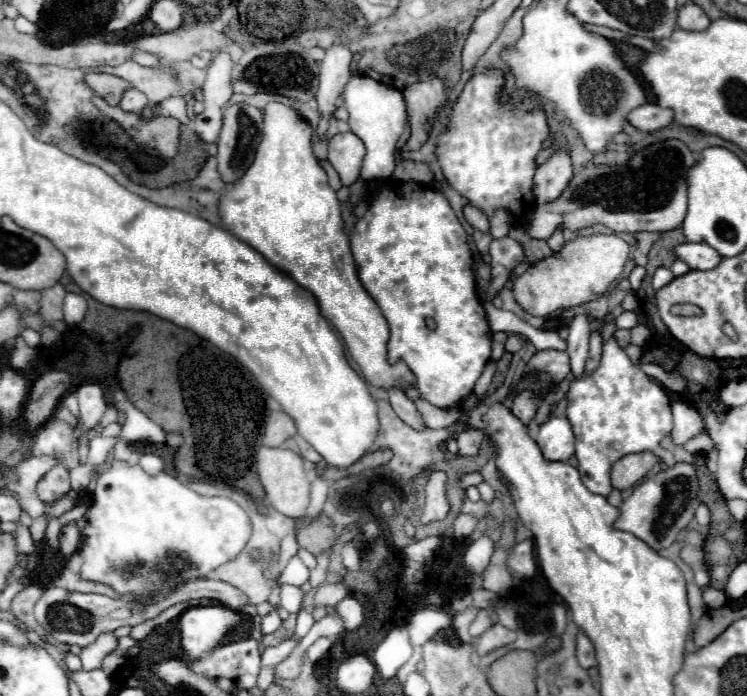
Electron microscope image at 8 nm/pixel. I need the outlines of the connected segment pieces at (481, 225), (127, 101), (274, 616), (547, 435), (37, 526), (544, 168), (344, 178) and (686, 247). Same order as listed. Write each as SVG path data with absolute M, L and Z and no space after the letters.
M466 205L466 207L464 207L464 219L466 219L474 229L478 229L478 231L482 231L482 233L488 233L488 217L486 217L480 209L476 209L476 207L472 207L472 205Z
M128 89L128 93L124 93L124 97L120 101L120 109L124 109L124 111L142 111L146 105L148 105L148 99L138 89Z
M268 613L264 619L262 619L262 631L268 635L268 633L274 633L278 627L280 627L282 619L278 617L278 613Z
M552 415L540 425L536 443L548 461L568 461L574 455L574 433L570 421Z
M40 515L40 517L36 517L36 519L32 521L32 525L30 525L30 533L32 533L32 539L34 539L36 543L42 541L44 531L46 531L46 525L48 525L48 515Z
M560 147L556 153L550 155L550 159L538 167L534 177L534 195L538 203L554 201L572 179L572 159L570 153L564 147Z
M338 133L328 141L328 161L338 171L342 185L352 185L360 177L364 143L354 133Z
M680 243L674 253L690 269L714 269L722 261L722 255L706 243Z

